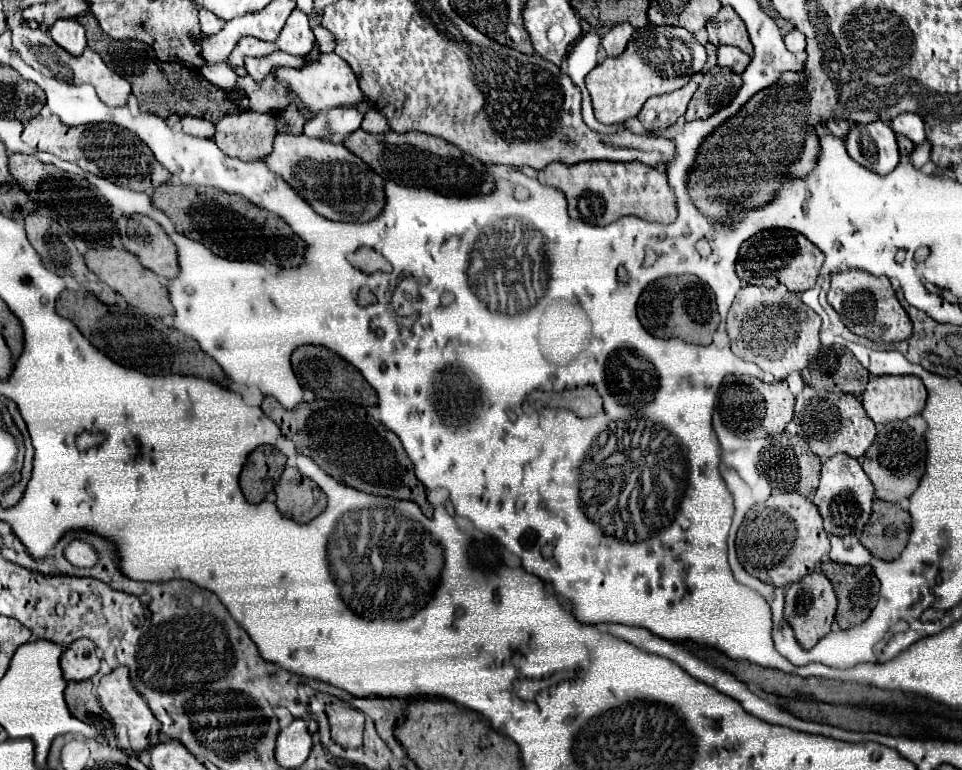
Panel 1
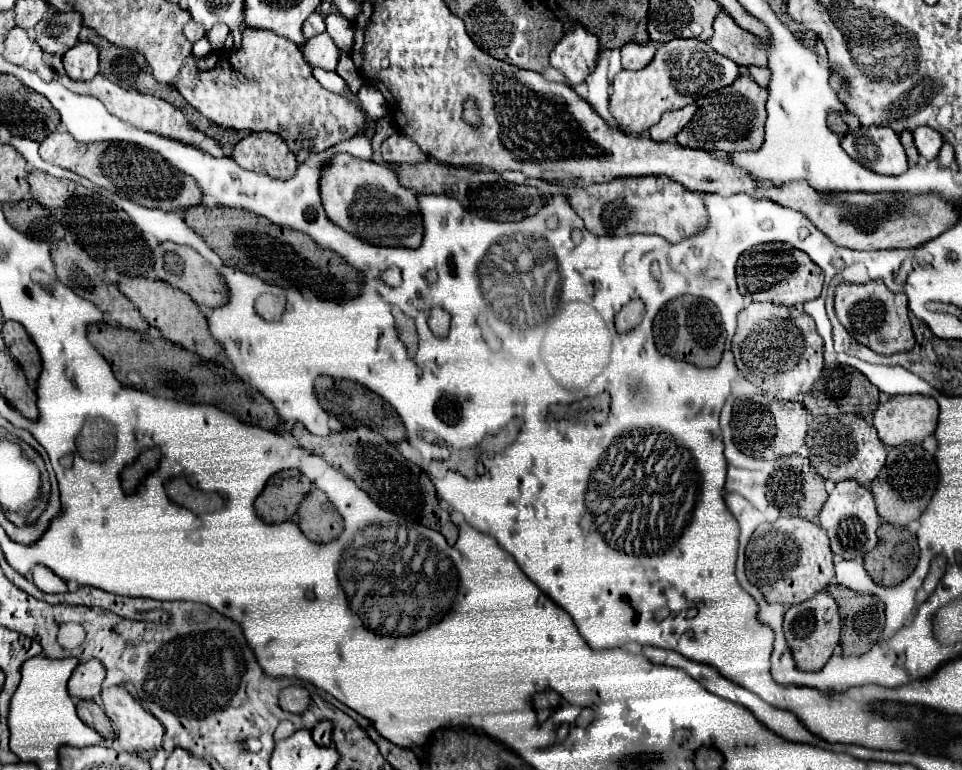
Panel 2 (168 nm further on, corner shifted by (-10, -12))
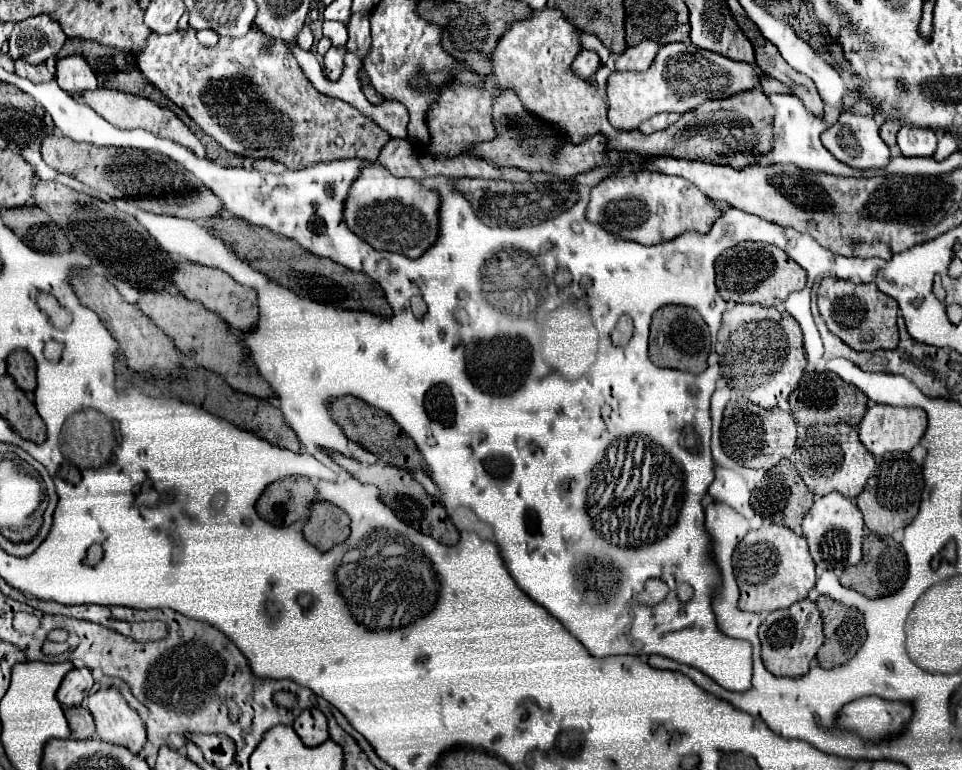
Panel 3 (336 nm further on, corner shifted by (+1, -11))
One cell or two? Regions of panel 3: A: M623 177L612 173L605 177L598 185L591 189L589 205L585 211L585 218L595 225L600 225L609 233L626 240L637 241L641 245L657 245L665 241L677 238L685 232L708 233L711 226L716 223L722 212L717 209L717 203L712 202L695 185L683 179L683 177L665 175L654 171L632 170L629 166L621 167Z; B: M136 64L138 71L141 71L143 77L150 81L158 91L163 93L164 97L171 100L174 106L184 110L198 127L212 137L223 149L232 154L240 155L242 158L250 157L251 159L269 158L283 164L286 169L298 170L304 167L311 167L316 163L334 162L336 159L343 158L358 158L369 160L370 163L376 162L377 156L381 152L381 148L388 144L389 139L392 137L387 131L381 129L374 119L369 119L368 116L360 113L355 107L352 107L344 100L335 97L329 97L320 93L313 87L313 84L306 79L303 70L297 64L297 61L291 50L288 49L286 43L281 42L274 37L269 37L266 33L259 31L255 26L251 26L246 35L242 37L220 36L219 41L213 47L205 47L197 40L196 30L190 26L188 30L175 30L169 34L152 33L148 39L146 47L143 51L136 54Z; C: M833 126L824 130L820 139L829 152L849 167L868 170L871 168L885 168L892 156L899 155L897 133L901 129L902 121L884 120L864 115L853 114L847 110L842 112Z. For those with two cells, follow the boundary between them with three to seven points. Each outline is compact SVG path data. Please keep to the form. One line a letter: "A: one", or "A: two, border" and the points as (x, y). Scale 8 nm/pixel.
A: one
B: one
C: two, border (881, 121), (879, 124), (879, 135), (892, 155)

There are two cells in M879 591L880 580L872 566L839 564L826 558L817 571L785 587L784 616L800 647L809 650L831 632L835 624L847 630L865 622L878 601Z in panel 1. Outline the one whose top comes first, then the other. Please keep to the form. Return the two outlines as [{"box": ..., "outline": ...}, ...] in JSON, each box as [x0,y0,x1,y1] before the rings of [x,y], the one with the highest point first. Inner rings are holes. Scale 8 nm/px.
[{"box":[818,558,880,630],"outline":[[[829,558],[821,561],[818,570],[826,575],[836,591],[838,607],[835,614],[836,626],[847,630],[865,622],[877,603],[880,591],[880,580],[874,575],[872,566],[848,565],[833,562]]]},{"box":[784,570,837,650],"outline":[[[819,570],[785,587],[784,616],[787,622],[790,623],[800,647],[805,650],[816,646],[821,638],[831,632],[831,629],[836,624],[837,607],[836,591],[834,591],[830,579]]]}]

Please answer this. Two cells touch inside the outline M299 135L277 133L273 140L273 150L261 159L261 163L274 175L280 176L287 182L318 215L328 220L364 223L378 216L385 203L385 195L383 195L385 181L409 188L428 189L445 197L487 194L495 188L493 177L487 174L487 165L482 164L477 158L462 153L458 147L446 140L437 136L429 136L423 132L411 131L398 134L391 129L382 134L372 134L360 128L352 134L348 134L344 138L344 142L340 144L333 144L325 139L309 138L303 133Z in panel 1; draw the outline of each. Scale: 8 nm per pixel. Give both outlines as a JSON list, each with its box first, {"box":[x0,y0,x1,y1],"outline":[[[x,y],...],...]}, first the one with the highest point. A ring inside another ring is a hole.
[{"box":[341,128,495,197],"outline":[[[360,128],[352,134],[348,134],[341,144],[346,146],[352,154],[360,157],[363,162],[366,162],[376,174],[381,175],[384,182],[391,181],[395,185],[428,189],[445,197],[468,197],[473,196],[473,194],[487,194],[495,188],[493,177],[487,174],[487,165],[482,164],[477,158],[462,153],[458,147],[437,136],[429,136],[418,131],[398,134],[398,132],[393,132],[392,129],[382,134],[372,134]]]},{"box":[261,133,385,223],"outline":[[[277,133],[273,150],[261,159],[261,163],[287,182],[323,218],[364,223],[378,216],[385,203],[383,177],[341,143],[309,138],[303,133],[299,135]]]}]

